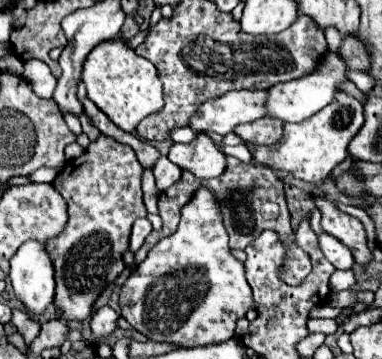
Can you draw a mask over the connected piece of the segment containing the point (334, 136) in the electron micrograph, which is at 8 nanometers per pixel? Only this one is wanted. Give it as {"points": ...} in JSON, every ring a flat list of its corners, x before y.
{"points":[[338,92,334,102,322,108,312,118,302,120,298,124,284,124,282,140,272,146,256,148,252,156,264,166,270,166,272,170,286,170,304,182,322,182,340,162,344,162,344,158,348,156,348,142,356,136,362,124,364,124,364,108,360,100,344,92,342,94]]}

